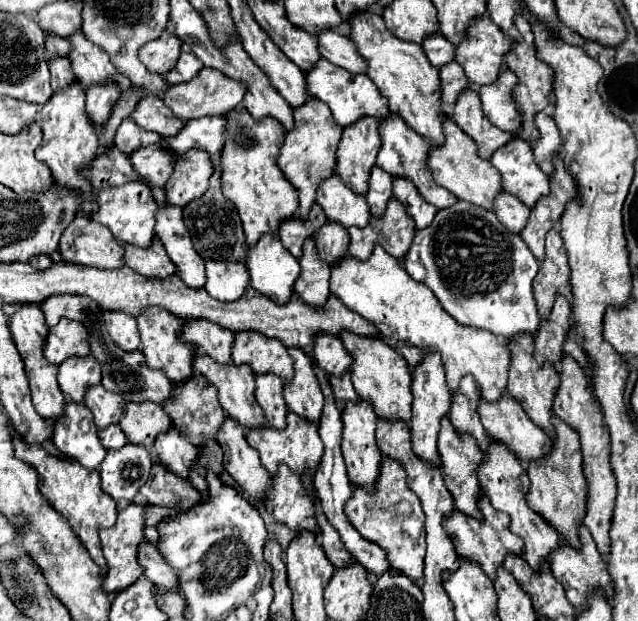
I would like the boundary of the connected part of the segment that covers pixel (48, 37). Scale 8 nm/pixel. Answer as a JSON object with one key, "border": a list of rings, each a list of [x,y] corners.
{"border":[[[45,31],[45,49],[47,49],[47,61],[53,57],[67,57],[71,53],[71,41],[67,37],[59,37]]]}

